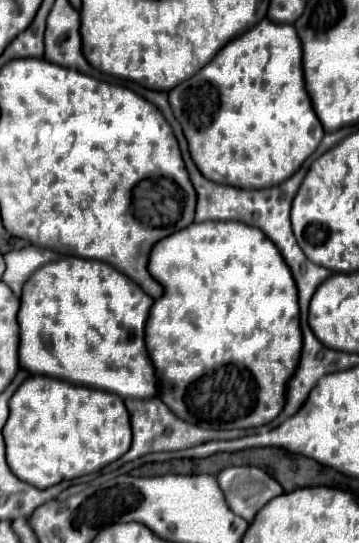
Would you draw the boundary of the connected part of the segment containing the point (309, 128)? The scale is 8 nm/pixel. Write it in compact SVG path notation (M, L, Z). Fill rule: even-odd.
M268 18L226 44L196 76L170 90L168 102L188 140L196 168L216 184L238 188L270 188L282 184L318 148L324 136L324 128L304 88L302 50L296 30L290 24L274 24Z

